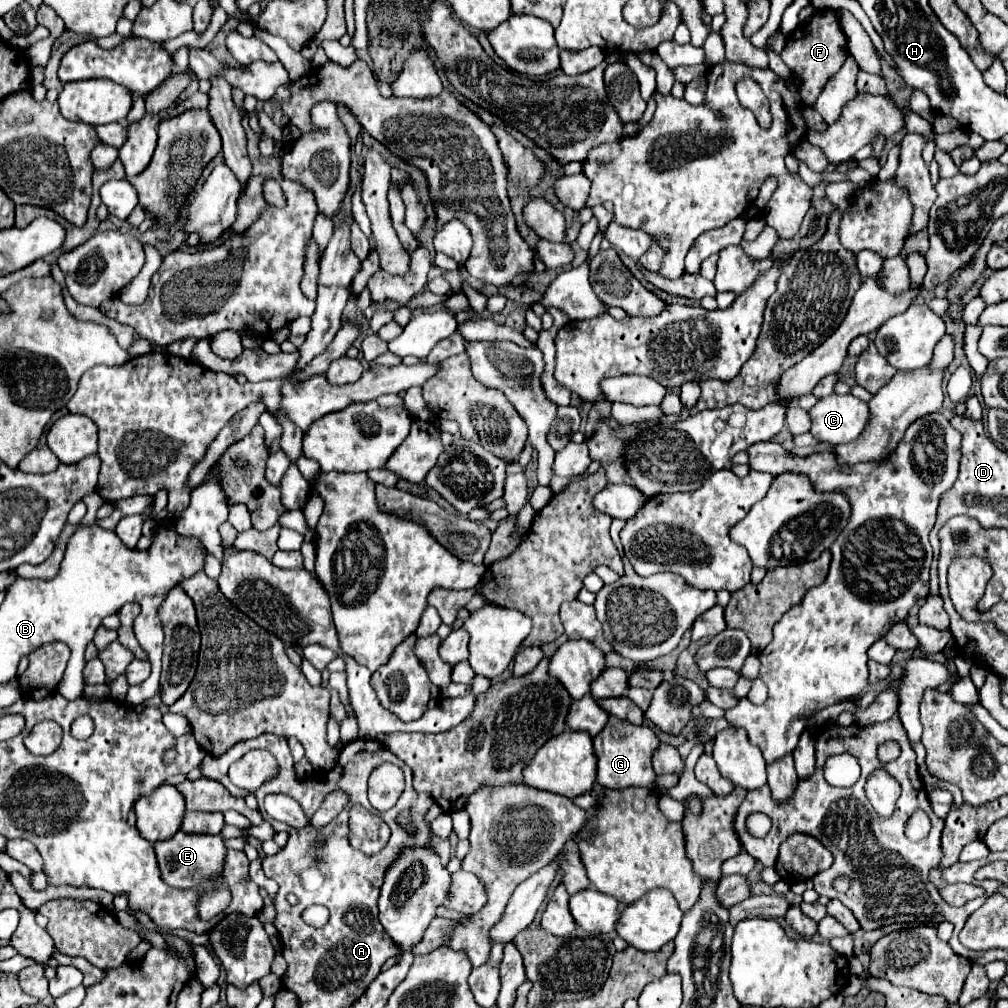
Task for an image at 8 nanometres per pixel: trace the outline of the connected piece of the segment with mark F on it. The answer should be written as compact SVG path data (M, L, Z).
M827 10L819 14L819 20L799 25L786 37L781 58L793 72L799 72L799 76L803 78L803 92L809 98L815 98L821 92L825 80L829 80L829 76L833 76L833 72L837 72L837 68L841 68L841 64L845 62L843 58L845 52L847 52L845 34L841 32L837 14L833 10Z

